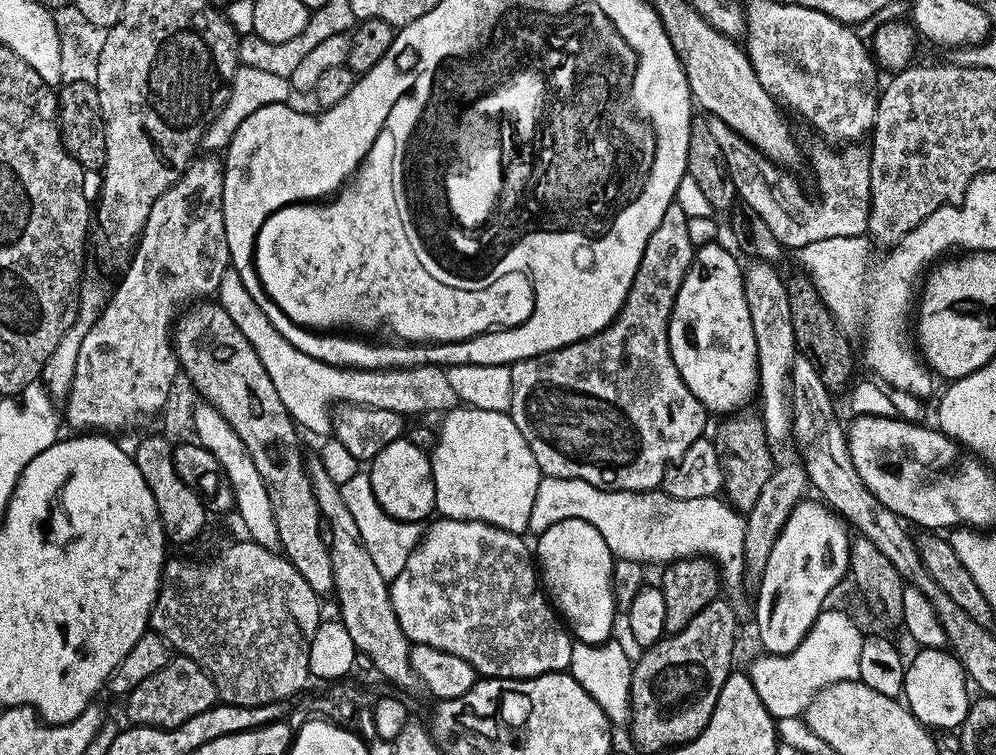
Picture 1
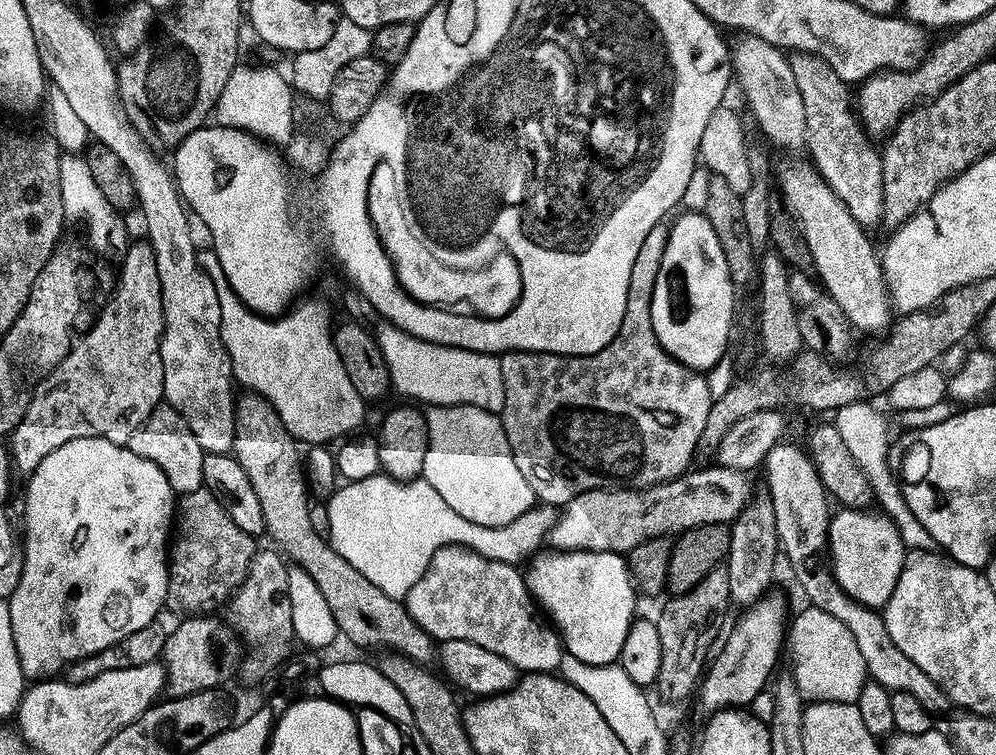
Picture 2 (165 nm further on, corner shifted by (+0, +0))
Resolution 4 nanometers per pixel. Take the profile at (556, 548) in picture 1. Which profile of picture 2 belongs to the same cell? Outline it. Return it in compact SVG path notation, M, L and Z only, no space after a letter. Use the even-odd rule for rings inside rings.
M541 550L527 561L524 580L546 616L548 611L547 619L554 625L567 655L587 664L614 664L619 661L622 642L626 642L626 634L637 615L638 601L632 576L628 573L627 559L621 553Z

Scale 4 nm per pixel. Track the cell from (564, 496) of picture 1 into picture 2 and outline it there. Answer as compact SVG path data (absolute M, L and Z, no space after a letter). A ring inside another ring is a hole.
M377 474L361 480L350 480L341 483L331 496L326 500L330 518L330 534L328 543L334 551L342 554L358 574L370 578L382 594L390 594L390 598L403 601L407 597L410 586L426 574L426 566L430 566L430 560L438 550L442 550L451 544L461 544L463 548L469 548L472 552L482 554L494 562L506 562L517 566L541 551L545 545L547 536L554 526L558 512L553 505L537 503L526 514L514 518L514 522L506 522L506 526L478 526L478 522L470 522L470 518L462 518L462 514L450 510L448 503L422 478L415 480L395 480L387 474Z

